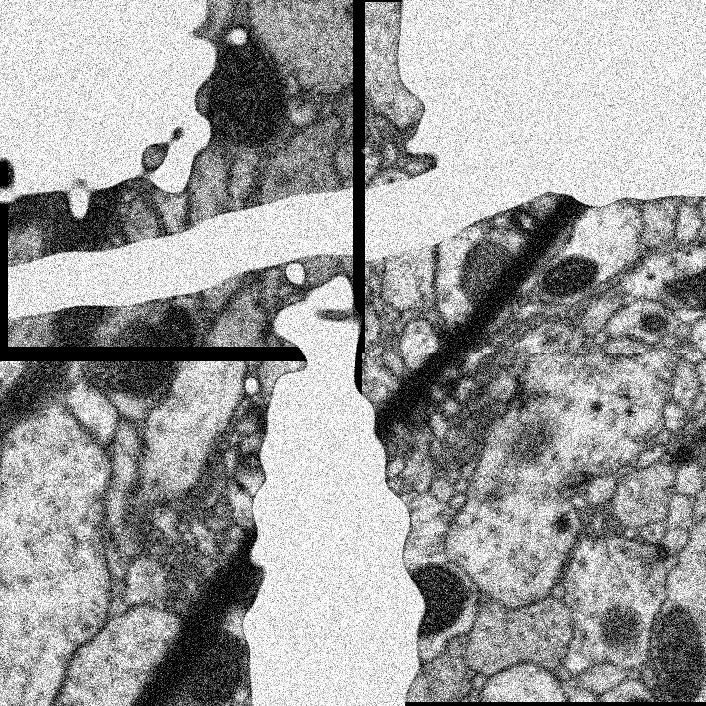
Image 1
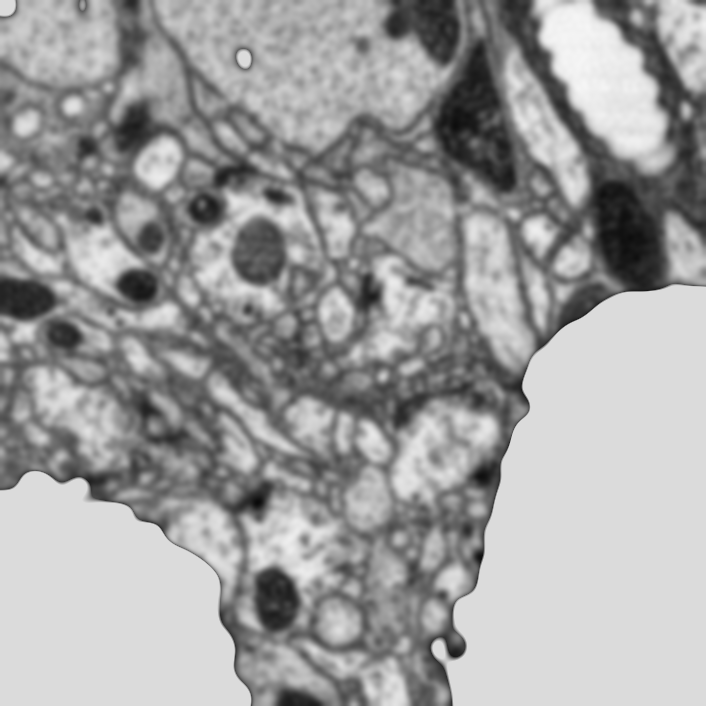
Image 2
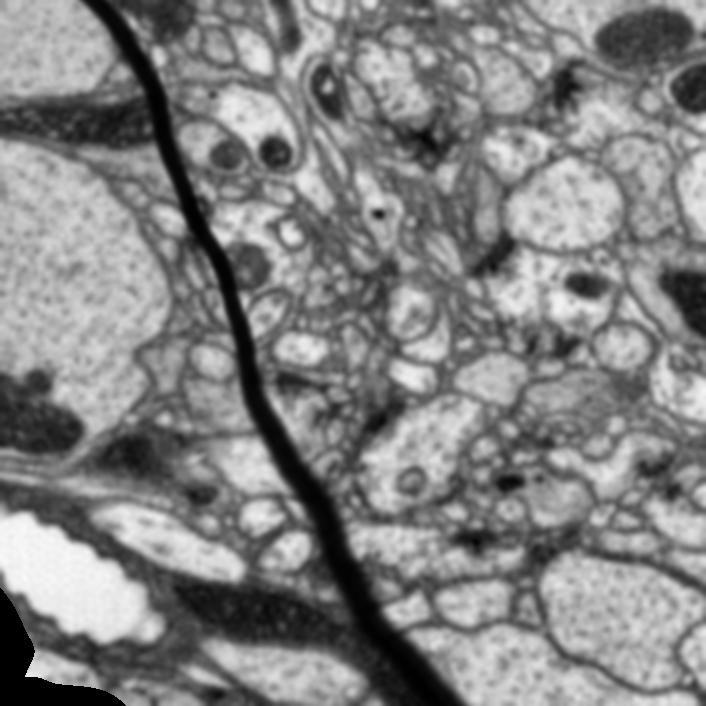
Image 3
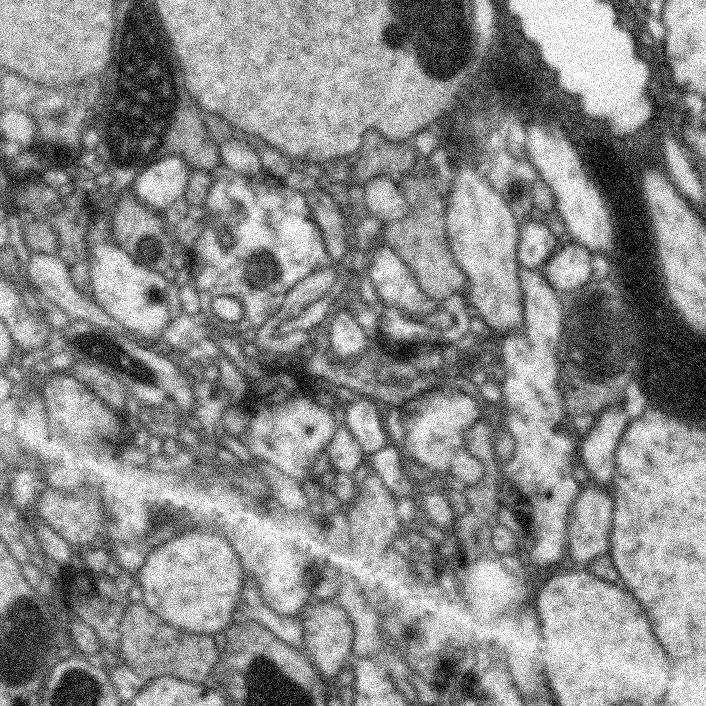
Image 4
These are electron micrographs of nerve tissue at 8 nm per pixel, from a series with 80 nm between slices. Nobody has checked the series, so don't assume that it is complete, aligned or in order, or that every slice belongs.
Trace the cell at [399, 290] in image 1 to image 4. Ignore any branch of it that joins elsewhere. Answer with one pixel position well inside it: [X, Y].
[328, 215]

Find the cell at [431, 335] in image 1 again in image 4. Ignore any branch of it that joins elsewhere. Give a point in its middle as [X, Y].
[347, 338]

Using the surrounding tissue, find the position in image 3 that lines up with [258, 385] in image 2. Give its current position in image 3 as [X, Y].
[373, 266]

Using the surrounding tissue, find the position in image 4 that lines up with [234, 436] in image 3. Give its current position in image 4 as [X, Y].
[458, 213]

